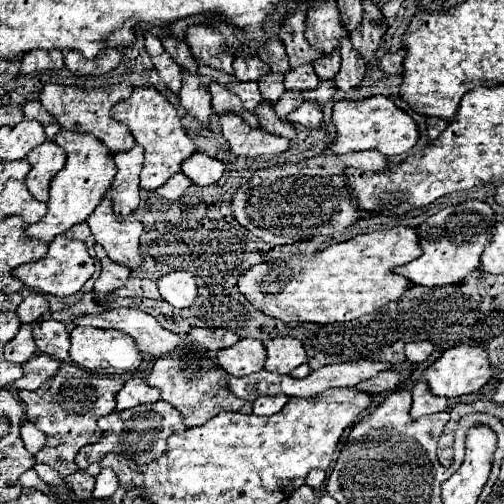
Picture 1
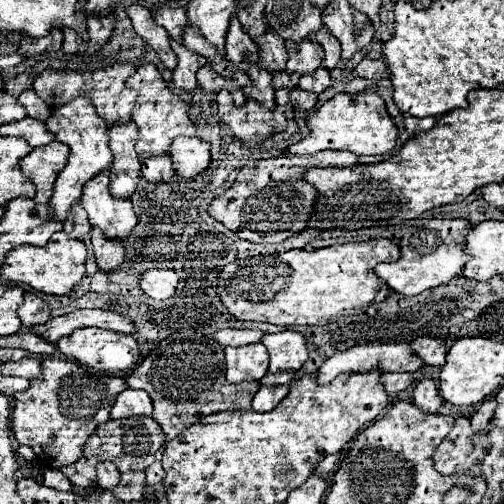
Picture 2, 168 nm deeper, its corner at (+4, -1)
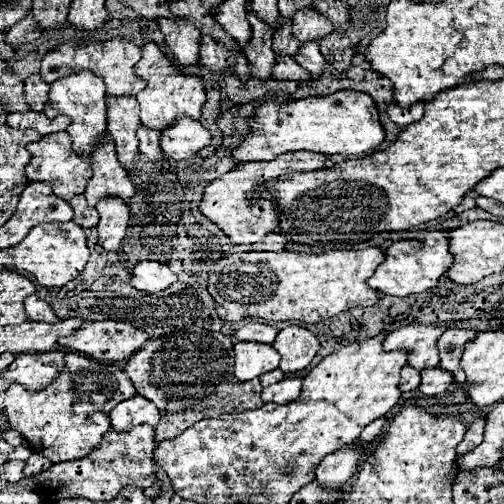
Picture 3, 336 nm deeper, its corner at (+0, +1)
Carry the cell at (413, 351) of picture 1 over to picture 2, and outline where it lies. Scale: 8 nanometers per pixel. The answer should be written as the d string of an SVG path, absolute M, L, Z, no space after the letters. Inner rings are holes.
M423 336L411 342L411 348L415 350L415 354L419 358L423 358L425 364L441 368L445 364L445 356L447 356L447 346L443 344L443 340L439 338L431 338L431 336Z

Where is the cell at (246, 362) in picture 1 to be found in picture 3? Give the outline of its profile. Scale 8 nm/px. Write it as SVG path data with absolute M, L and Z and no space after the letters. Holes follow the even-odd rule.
M237 342L235 344L235 378L241 382L259 378L279 366L279 352L269 344Z

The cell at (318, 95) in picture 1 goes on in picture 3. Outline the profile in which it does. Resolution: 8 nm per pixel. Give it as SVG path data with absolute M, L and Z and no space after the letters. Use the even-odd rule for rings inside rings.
M303 44L293 58L295 58L295 62L299 66L303 66L311 74L311 78L319 78L321 76L323 66L325 66L325 58L319 52L317 44Z

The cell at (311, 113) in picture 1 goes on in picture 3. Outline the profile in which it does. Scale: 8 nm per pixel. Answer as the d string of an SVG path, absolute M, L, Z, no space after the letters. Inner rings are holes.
M277 56L273 78L275 80L309 80L311 76L307 76L307 72L303 72L303 68L299 68L299 64L295 64L293 58Z

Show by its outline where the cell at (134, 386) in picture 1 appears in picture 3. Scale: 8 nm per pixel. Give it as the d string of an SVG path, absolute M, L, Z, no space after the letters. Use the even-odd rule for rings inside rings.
M131 396L123 402L119 402L113 412L109 414L111 418L111 428L121 432L121 430L129 430L137 424L151 424L157 426L159 422L159 412L157 406L153 402L149 402L143 396Z

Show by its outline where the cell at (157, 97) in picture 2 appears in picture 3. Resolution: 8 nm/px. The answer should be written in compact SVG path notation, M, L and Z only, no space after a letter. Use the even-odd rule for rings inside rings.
M149 42L143 46L143 56L135 64L135 74L147 82L147 88L139 92L137 102L141 104L141 124L147 130L157 130L163 132L171 128L179 116L189 116L193 120L199 120L201 116L201 106L205 104L205 88L201 78L197 76L187 76L181 74L179 68L175 68L165 54L159 50L157 44Z

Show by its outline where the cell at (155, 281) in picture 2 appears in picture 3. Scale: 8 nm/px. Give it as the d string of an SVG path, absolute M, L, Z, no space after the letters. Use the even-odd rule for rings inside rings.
M143 260L133 268L131 284L141 292L163 292L167 290L177 276L165 262L151 262Z

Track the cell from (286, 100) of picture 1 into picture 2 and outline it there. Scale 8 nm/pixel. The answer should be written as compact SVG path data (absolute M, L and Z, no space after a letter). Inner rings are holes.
M285 70L277 71L273 76L275 90L281 88L296 88L298 87L300 76L295 73L289 75Z

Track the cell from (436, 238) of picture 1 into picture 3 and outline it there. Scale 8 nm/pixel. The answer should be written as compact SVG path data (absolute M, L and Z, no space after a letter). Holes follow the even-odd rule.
M425 230L419 238L397 240L387 248L383 264L375 270L375 274L367 280L367 284L375 290L381 290L391 296L409 296L417 292L425 292L435 288L439 278L451 268L453 254L449 252L449 232L447 230Z

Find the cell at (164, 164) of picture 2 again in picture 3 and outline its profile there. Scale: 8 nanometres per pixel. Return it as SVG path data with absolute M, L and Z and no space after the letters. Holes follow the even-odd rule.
M139 126L139 150L149 162L163 162L165 154L159 146L159 132L147 132L147 128Z

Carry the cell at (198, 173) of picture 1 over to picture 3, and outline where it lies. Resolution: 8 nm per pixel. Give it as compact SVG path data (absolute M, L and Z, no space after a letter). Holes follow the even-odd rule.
M179 120L175 128L161 134L161 148L173 160L189 160L211 144L211 134L197 120Z

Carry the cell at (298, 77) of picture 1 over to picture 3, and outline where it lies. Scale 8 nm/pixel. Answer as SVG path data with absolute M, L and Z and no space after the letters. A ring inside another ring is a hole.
M299 12L293 20L293 38L299 44L321 42L333 32L333 24L317 12Z

